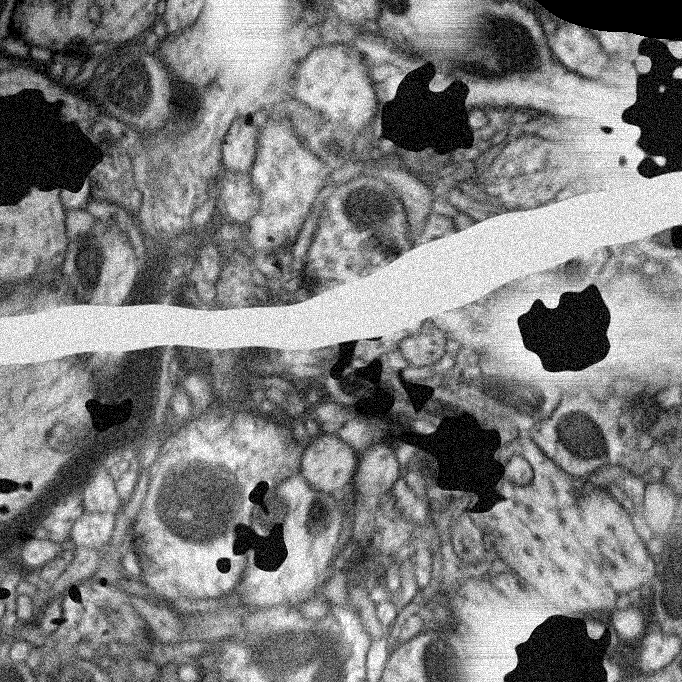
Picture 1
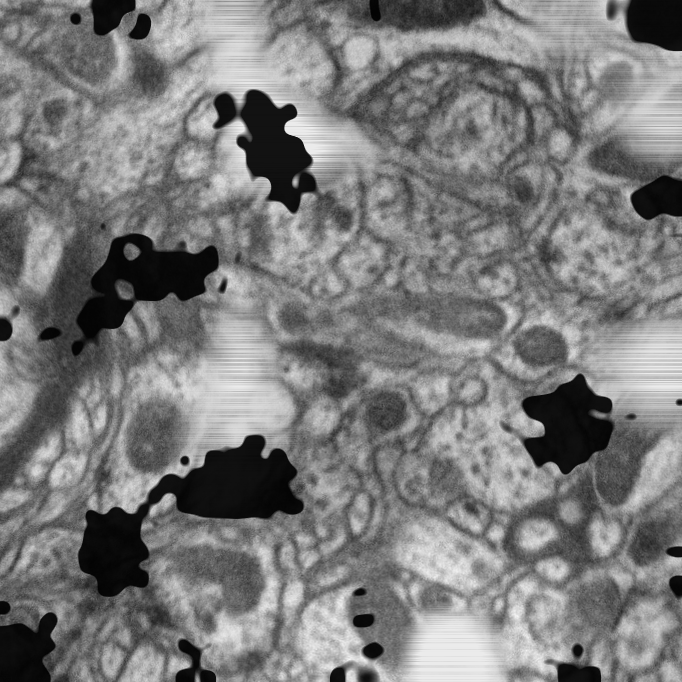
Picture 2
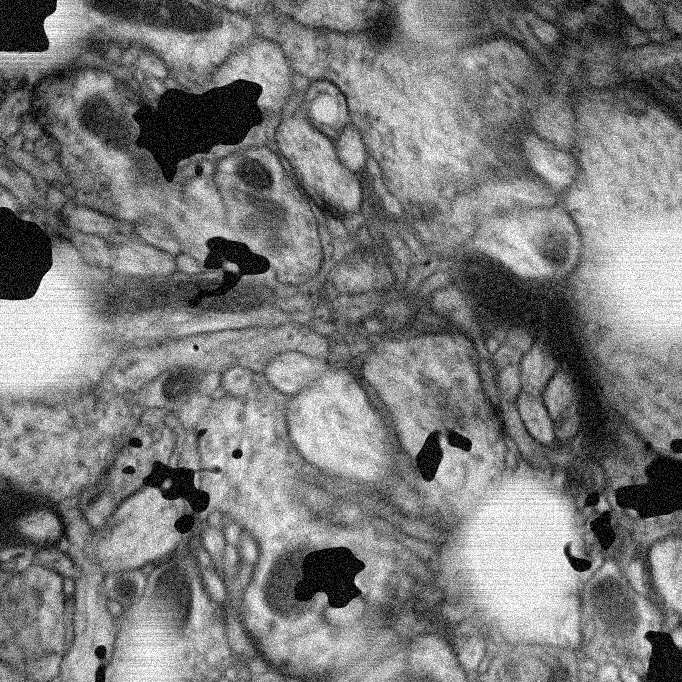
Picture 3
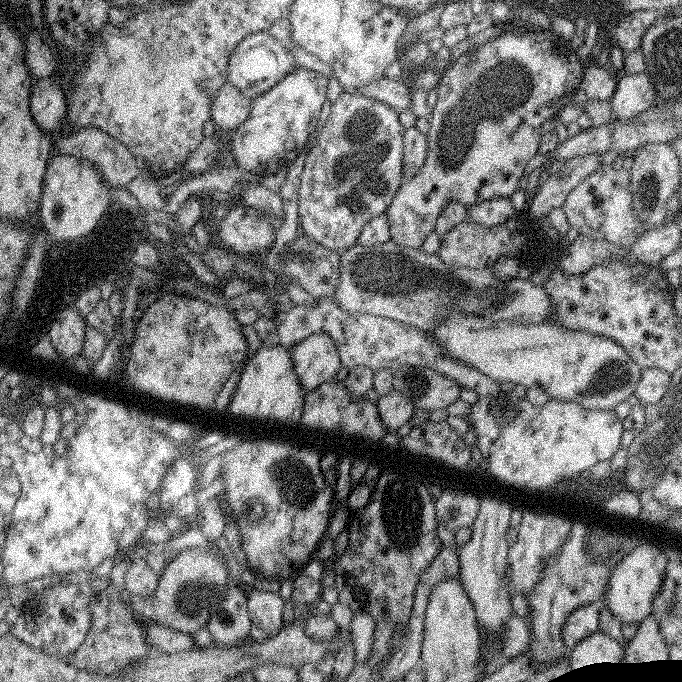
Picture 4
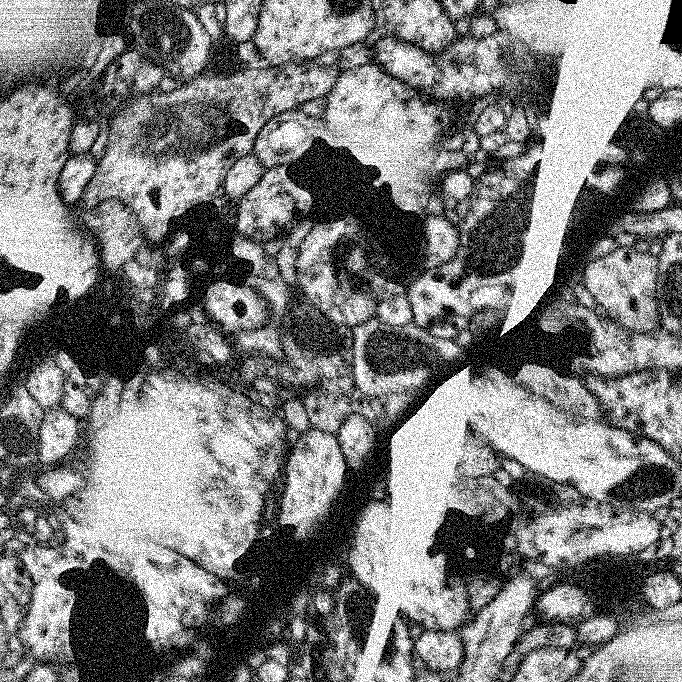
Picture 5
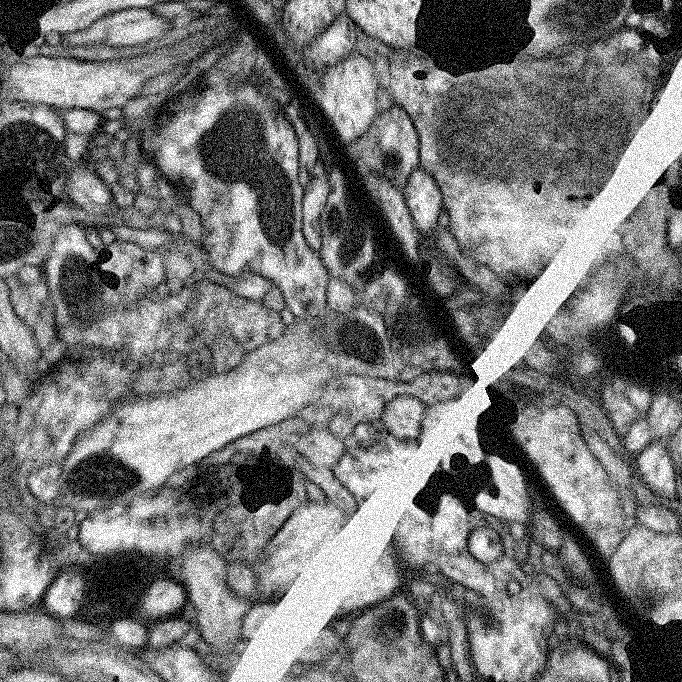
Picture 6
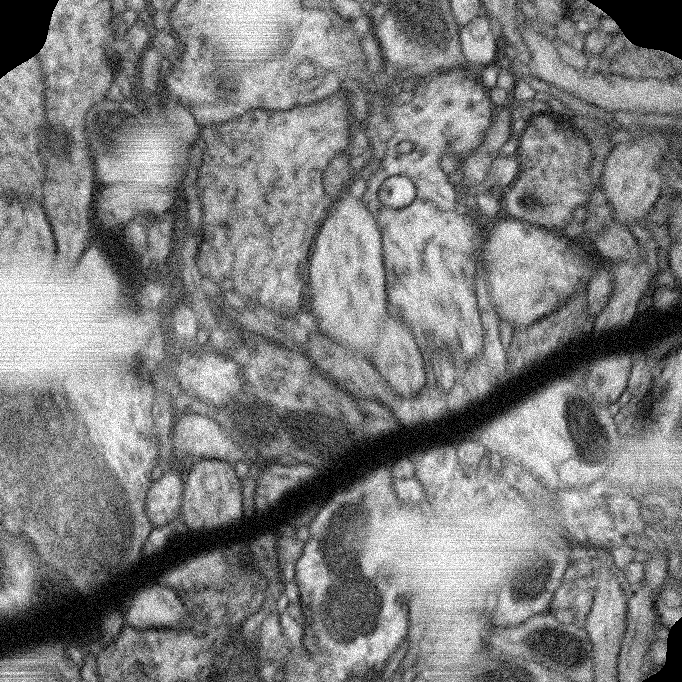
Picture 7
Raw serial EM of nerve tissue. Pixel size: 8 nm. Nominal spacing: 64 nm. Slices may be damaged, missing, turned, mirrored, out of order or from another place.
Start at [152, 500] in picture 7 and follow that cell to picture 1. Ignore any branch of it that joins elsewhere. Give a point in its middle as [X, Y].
[236, 194]

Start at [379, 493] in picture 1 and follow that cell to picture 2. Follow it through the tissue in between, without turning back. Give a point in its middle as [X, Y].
[318, 423]

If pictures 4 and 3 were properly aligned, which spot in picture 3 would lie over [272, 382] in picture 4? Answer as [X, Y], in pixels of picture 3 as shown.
[328, 390]

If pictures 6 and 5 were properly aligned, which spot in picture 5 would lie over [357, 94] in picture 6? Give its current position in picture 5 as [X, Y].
[350, 103]

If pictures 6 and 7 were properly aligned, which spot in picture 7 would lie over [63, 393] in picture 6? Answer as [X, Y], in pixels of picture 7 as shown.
[584, 524]

